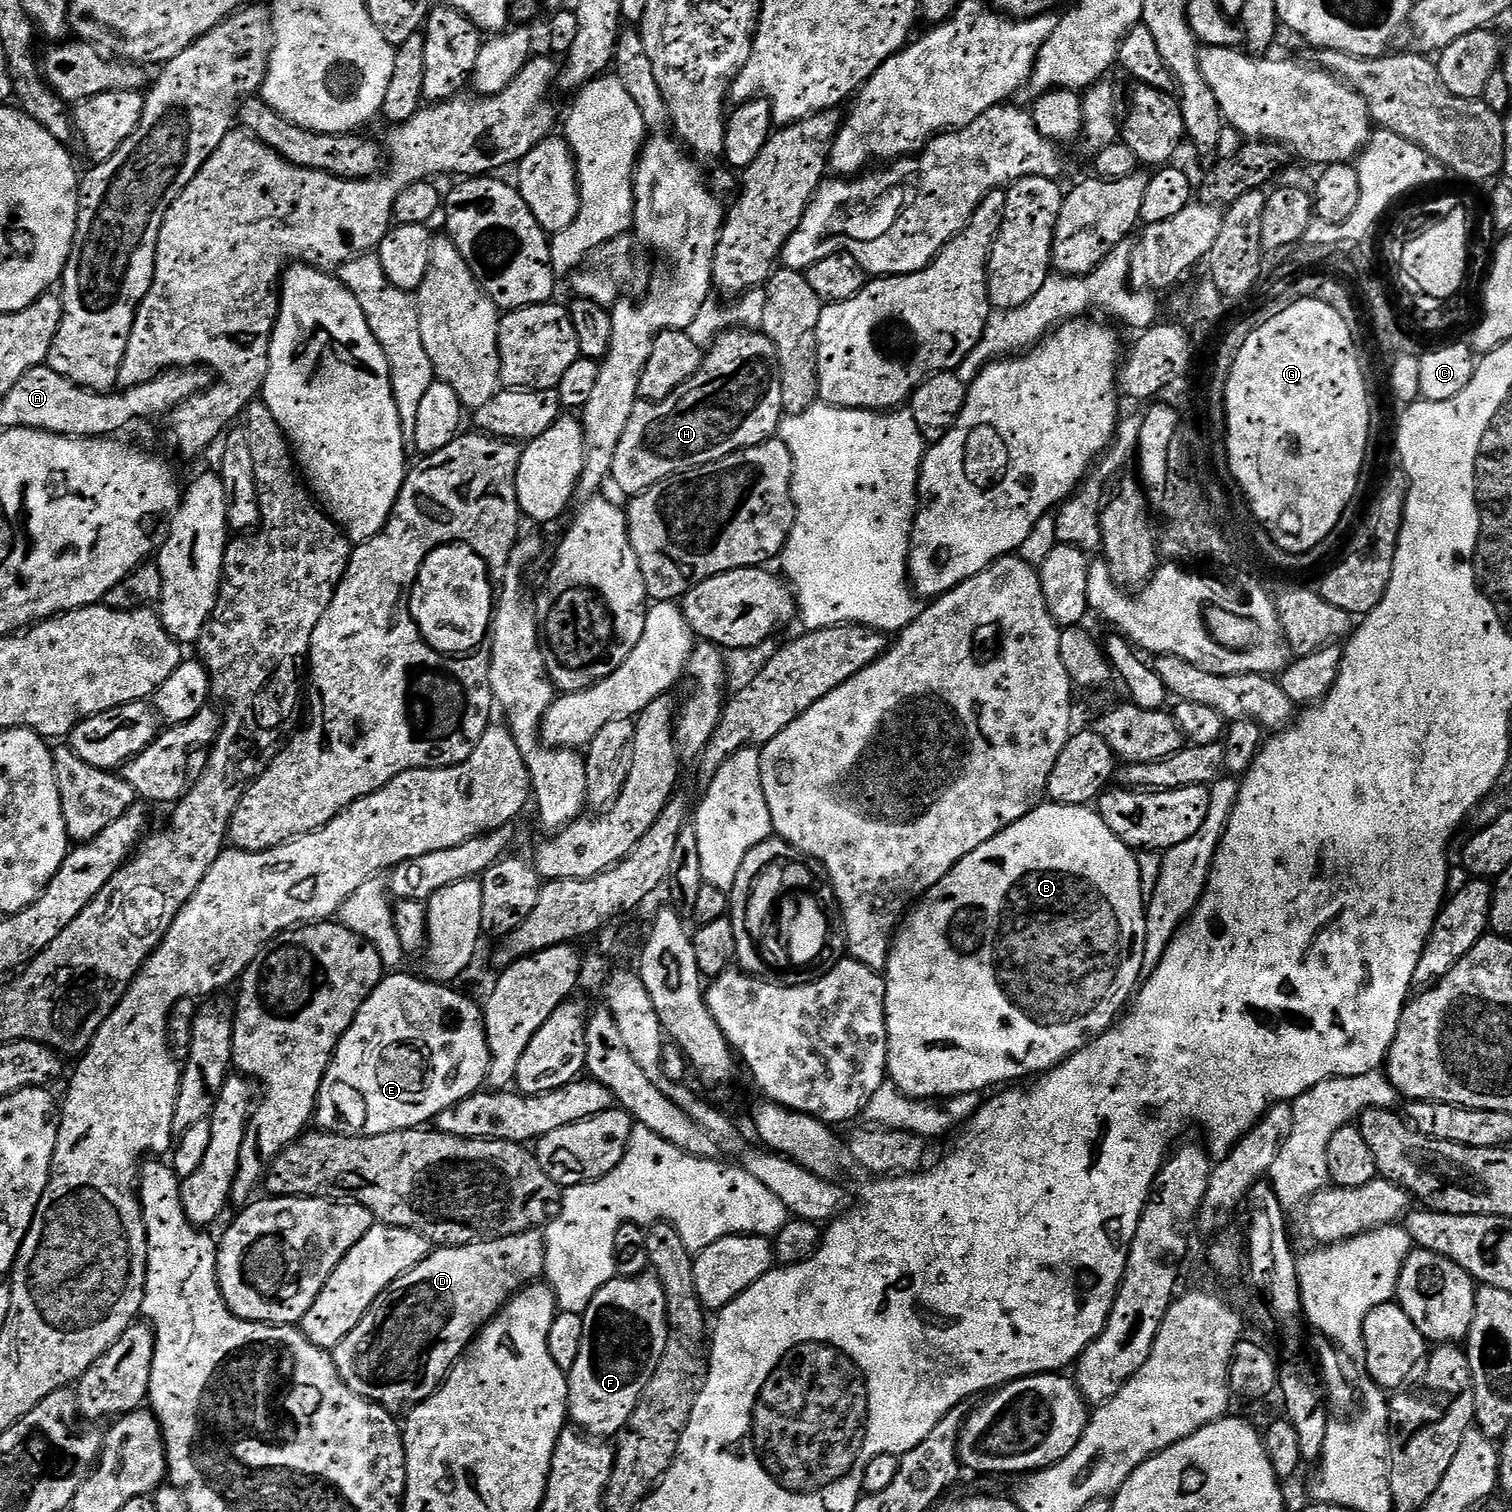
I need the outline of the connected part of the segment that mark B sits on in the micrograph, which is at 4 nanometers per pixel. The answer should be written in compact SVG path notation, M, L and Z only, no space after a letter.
M1041 802L1039 806L1030 814L1026 814L1018 822L1006 826L990 842L982 842L978 850L966 854L938 882L934 887L921 896L918 903L905 915L898 931L895 933L892 950L888 954L888 967L886 969L886 1034L888 1035L888 1075L887 1079L902 1094L911 1096L914 1100L935 1100L942 1096L957 1096L958 1094L970 1094L971 1092L983 1093L984 1088L995 1089L997 1086L1007 1085L1009 1082L1020 1082L1023 1076L1027 1078L1035 1077L1037 1074L1043 1074L1050 1069L1055 1068L1070 1054L1074 1054L1078 1049L1083 1048L1089 1040L1100 1036L1113 1022L1125 1011L1126 1005L1133 999L1138 985L1142 980L1142 973L1145 971L1144 947L1146 946L1146 888L1140 885L1140 864L1136 861L1137 853L1128 845L1123 844L1106 826L1106 822L1101 818L1099 811L1095 807L1079 804L1078 806L1066 806L1065 804L1054 804L1051 802Z

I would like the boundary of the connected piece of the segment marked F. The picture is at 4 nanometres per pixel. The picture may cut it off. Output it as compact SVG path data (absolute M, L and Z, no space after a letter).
M651 1271L641 1276L622 1276L606 1282L582 1314L582 1350L578 1350L578 1362L567 1372L568 1414L571 1423L592 1438L612 1438L623 1432L630 1414L640 1401L646 1382L654 1374L666 1346L670 1343L670 1329L666 1314L666 1294L662 1282Z

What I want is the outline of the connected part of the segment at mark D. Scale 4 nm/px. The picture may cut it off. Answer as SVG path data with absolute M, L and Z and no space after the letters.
M529 1230L522 1234L514 1234L513 1236L500 1236L496 1240L475 1240L472 1244L454 1244L437 1247L426 1259L418 1262L418 1266L414 1266L414 1270L410 1270L398 1277L394 1282L390 1282L390 1286L386 1286L386 1290L382 1290L382 1294L378 1294L378 1298L374 1298L370 1310L366 1310L366 1314L362 1314L362 1322L358 1322L358 1326L354 1326L354 1330L350 1330L350 1334L346 1334L346 1338L342 1338L340 1345L332 1352L332 1361L336 1363L336 1369L342 1378L342 1382L346 1382L346 1386L350 1386L350 1390L354 1390L354 1394L382 1405L383 1408L387 1408L393 1414L407 1413L423 1400L430 1398L436 1393L436 1389L444 1383L444 1379L448 1377L450 1369L463 1356L469 1344L475 1340L478 1333L500 1313L500 1309L521 1288L537 1283L543 1277L545 1266L546 1246L544 1245L543 1231L540 1230Z

